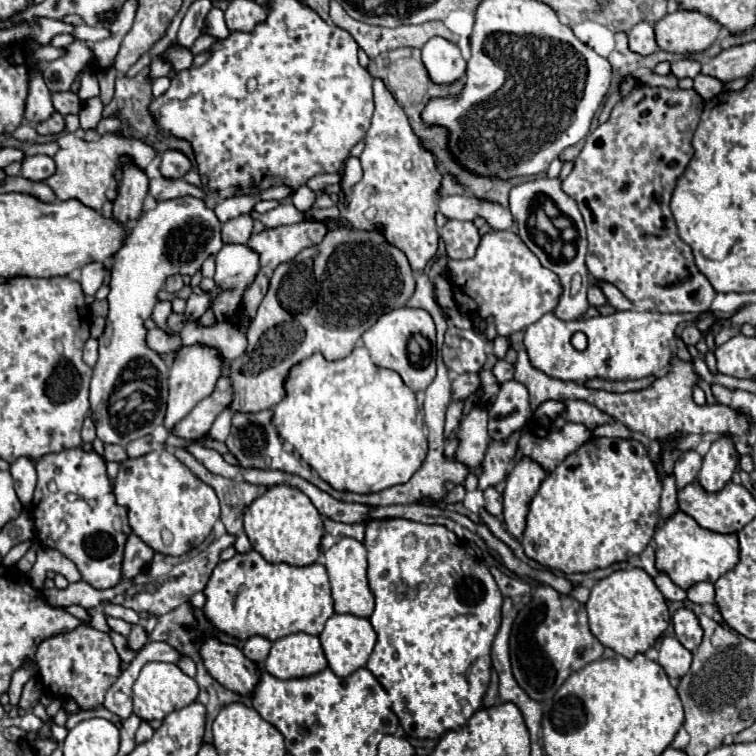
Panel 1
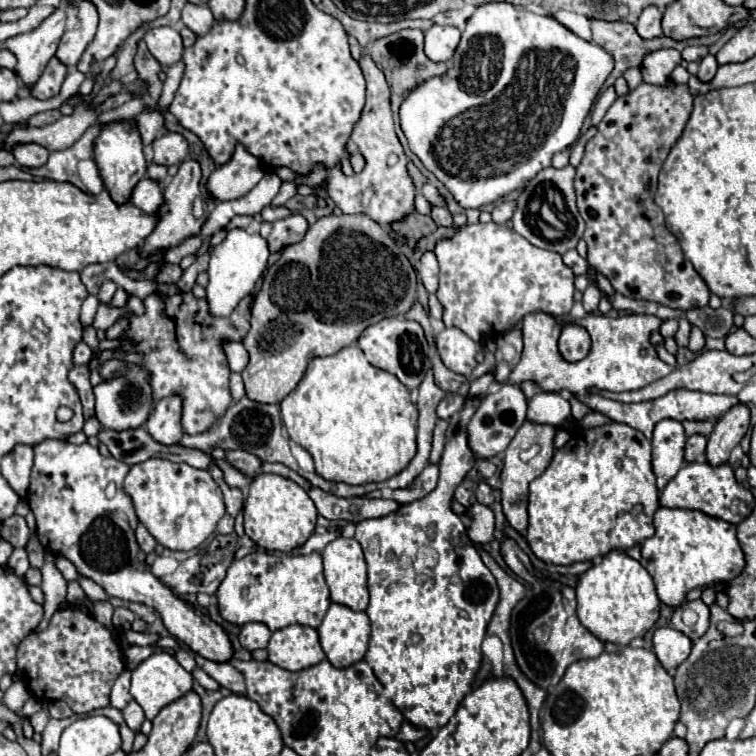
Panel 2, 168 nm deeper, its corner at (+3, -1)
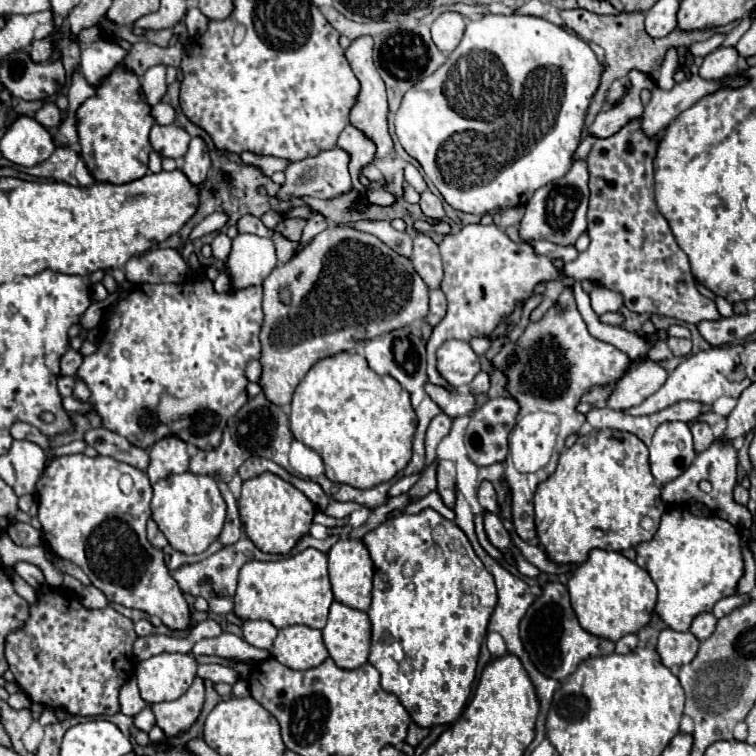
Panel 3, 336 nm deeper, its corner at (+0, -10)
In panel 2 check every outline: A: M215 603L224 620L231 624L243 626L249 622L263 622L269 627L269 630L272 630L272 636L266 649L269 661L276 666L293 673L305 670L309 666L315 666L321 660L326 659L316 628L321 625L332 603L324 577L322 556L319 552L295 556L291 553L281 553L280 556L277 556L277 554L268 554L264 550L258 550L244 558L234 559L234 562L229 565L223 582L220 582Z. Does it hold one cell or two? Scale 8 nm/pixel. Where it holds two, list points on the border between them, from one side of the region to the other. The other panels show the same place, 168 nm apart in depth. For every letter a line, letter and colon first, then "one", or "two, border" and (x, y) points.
A: two, border (315, 628), (310, 625), (293, 623), (275, 629), (272, 632)

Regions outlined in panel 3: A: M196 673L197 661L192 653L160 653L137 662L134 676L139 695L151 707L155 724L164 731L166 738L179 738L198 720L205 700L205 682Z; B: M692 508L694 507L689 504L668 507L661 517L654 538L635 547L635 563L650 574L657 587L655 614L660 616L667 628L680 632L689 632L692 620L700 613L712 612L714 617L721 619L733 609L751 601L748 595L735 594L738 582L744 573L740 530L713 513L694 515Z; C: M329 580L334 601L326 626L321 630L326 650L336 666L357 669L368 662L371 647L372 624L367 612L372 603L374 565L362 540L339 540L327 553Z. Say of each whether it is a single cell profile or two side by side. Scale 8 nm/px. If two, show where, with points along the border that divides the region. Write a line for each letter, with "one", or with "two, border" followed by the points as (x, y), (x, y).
A: two, border (196, 676), (189, 687), (174, 700), (156, 702), (149, 706)
B: two, border (734, 594), (720, 598), (711, 608), (712, 611)
C: two, border (335, 601), (351, 607), (366, 612)

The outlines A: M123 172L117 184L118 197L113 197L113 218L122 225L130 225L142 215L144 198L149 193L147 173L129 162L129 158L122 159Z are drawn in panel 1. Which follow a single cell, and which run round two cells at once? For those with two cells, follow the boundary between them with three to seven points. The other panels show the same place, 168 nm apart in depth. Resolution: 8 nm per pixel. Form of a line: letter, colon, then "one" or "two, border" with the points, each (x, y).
A: one

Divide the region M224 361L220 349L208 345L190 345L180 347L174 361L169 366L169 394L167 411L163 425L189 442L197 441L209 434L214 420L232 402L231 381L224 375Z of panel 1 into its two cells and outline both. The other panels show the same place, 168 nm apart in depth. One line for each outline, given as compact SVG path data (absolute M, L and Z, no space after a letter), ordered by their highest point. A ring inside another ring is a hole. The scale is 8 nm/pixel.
M190 345L180 347L174 361L169 366L169 394L167 398L167 411L163 425L168 430L173 430L178 421L188 416L188 413L194 409L195 405L206 399L214 392L218 379L224 376L224 361L220 349L208 345Z
M225 375L218 379L214 392L203 401L195 405L194 409L178 421L172 432L189 442L197 441L203 435L209 434L214 420L232 402L231 381Z

